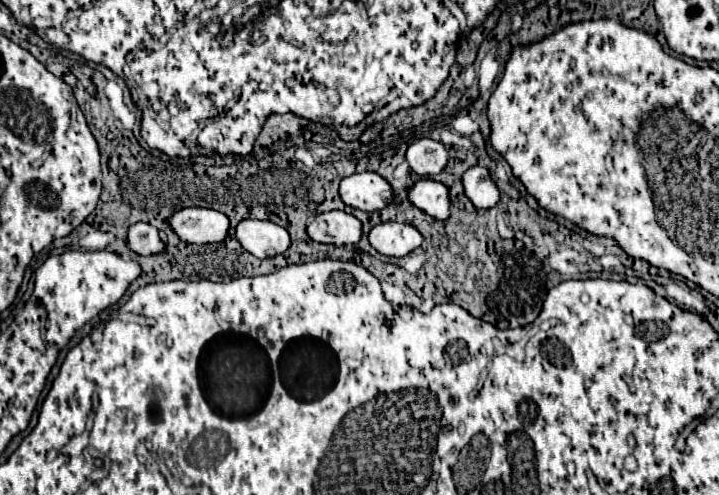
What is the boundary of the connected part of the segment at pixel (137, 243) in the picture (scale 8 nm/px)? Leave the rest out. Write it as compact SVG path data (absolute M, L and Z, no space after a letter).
M137 222L127 232L127 246L139 256L153 256L163 252L165 244L159 240L159 232L155 226L145 222Z

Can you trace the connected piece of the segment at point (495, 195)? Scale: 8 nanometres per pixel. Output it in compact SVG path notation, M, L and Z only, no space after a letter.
M473 166L463 174L465 196L477 208L493 208L499 202L499 190L491 180L491 174L483 166Z

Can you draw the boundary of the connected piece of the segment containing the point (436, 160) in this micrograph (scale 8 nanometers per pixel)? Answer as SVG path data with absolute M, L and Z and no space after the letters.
M421 138L407 148L405 158L413 172L417 172L419 176L431 176L439 174L445 168L449 156L441 142L435 142L431 138Z

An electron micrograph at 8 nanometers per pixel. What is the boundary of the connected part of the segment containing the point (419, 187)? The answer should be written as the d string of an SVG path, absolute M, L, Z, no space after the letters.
M429 178L419 180L407 190L407 198L413 206L417 206L419 210L423 210L425 214L437 220L445 220L449 216L449 208L451 208L449 192L441 182Z

